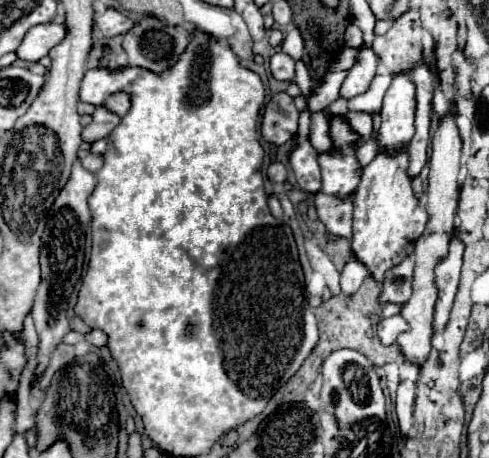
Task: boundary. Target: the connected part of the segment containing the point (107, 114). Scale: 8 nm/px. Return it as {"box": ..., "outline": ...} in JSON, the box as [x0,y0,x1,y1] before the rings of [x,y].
{"box":[83,104,121,142],"outline":[[[101,104],[93,112],[93,122],[83,128],[83,140],[95,142],[99,138],[105,138],[119,122],[121,122],[121,118],[115,112],[111,112],[107,106]]]}

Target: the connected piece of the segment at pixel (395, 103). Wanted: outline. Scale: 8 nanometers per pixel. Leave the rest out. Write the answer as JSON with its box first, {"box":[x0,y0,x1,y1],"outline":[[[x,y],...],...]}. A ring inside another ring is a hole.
{"box":[377,74,415,156],"outline":[[[401,74],[393,76],[393,82],[383,98],[381,118],[383,124],[377,134],[377,152],[387,156],[397,156],[411,140],[415,114],[415,86]]]}

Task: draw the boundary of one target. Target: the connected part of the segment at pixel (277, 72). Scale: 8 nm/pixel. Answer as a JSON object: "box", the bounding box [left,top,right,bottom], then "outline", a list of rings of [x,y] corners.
{"box":[271,52,295,82],"outline":[[[277,52],[271,58],[271,74],[275,80],[291,82],[295,78],[295,60],[283,52]]]}

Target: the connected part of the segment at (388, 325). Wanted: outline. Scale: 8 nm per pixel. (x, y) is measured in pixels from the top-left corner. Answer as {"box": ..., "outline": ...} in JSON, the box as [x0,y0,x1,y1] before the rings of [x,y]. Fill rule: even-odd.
{"box":[379,316,409,346],"outline":[[[391,316],[391,318],[383,318],[381,322],[379,322],[379,338],[381,338],[381,342],[385,344],[385,346],[389,346],[389,344],[393,344],[395,340],[397,340],[397,336],[401,334],[401,332],[405,332],[405,330],[409,330],[409,324],[405,322],[405,318],[403,316]]]}

